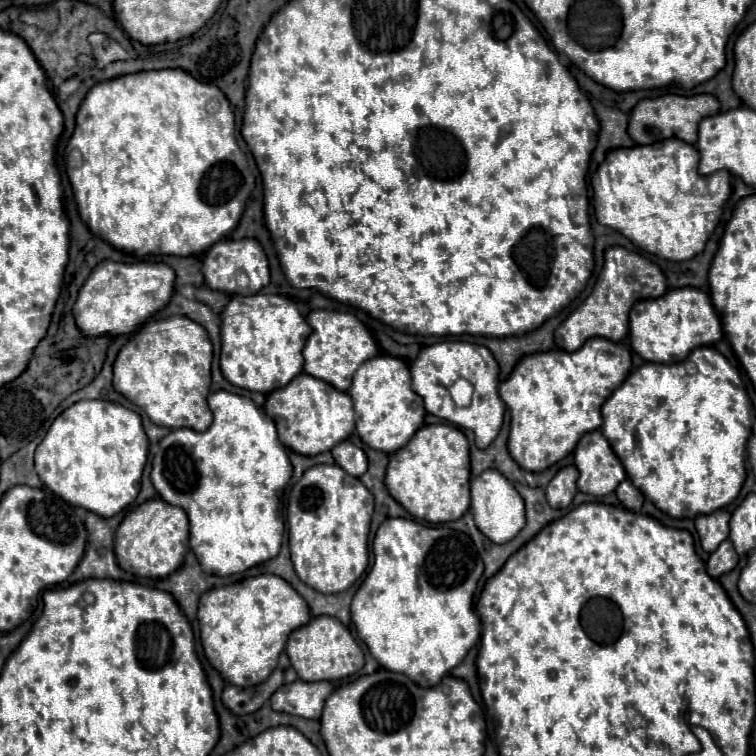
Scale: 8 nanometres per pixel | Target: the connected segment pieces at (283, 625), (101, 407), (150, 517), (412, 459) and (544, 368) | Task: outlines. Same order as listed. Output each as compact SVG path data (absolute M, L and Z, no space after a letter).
M261 574L255 578L247 578L223 588L207 590L199 600L197 620L201 626L201 644L207 660L213 668L233 686L251 688L269 678L269 674L277 668L279 654L285 650L287 638L293 630L305 626L311 620L311 612L307 602L287 584L283 578L275 574Z
M81 400L63 410L35 450L35 470L41 482L73 506L111 518L135 502L149 440L141 416L109 400Z
M161 498L147 500L133 512L129 512L115 534L115 558L119 566L133 576L165 578L183 564L189 542L189 520L187 514L167 504Z
M447 424L423 426L405 448L389 456L387 490L415 518L427 524L459 520L469 508L469 444L461 430Z
M591 338L575 352L549 350L525 356L499 386L499 396L511 412L507 446L513 460L529 472L543 472L571 454L583 434L601 428L601 406L629 372L627 346L603 338Z

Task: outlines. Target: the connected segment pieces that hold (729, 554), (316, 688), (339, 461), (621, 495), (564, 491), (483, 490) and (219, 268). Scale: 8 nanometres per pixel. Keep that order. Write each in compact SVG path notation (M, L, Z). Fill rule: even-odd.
M725 540L709 558L707 572L711 578L719 578L725 572L731 572L737 566L737 552L729 540Z
M303 682L285 684L271 696L271 706L277 712L295 714L309 720L319 720L327 696L333 692L331 682Z
M349 440L337 444L333 450L331 450L333 458L335 458L335 464L341 466L347 474L359 478L367 472L367 456L361 448L357 448L355 444L351 444Z
M625 480L623 484L619 484L619 488L615 490L619 502L627 508L627 510L633 510L633 512L639 512L641 506L643 506L643 494L631 484L631 480Z
M575 466L561 468L545 488L549 506L567 508L577 492L577 478L579 478L579 472L575 472Z
M495 468L485 470L481 476L471 480L471 514L477 528L495 544L513 540L525 526L525 502L515 486Z
M243 238L239 242L221 240L219 244L211 246L211 250L207 252L207 256L203 260L201 272L205 276L205 284L211 290L219 290L219 292L227 292L227 294L251 296L251 294L257 294L263 286L269 284L269 264L267 264L267 258L265 258L259 242L255 238ZM239 274L245 274L247 284L241 286L237 282Z

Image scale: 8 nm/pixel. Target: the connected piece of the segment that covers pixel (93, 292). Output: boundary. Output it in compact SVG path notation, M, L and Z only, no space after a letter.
M99 262L91 276L79 290L77 302L73 306L73 316L79 330L87 338L97 336L121 336L137 332L151 316L165 308L173 296L175 272L167 264L149 264L149 262Z

